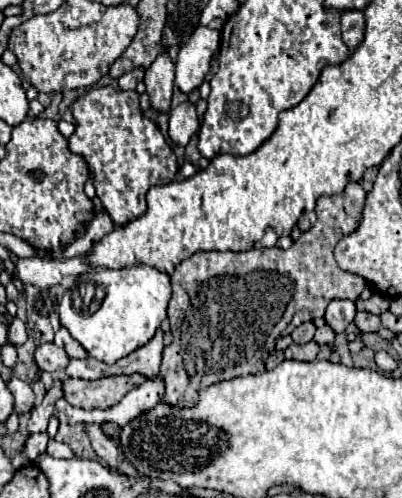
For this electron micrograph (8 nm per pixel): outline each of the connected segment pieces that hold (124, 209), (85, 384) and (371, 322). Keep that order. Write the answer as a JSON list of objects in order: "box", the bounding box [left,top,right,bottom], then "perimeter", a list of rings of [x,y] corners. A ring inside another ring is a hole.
[{"box":[68,87,178,225],"perimeter":[[[100,87],[86,95],[82,95],[74,105],[72,113],[76,117],[76,131],[68,139],[70,149],[78,155],[82,155],[88,163],[90,173],[94,175],[96,195],[102,199],[102,205],[106,207],[108,215],[116,225],[126,225],[128,221],[134,221],[136,217],[142,217],[146,213],[146,191],[154,185],[166,185],[172,183],[178,173],[176,157],[166,143],[164,135],[156,127],[154,121],[146,119],[138,105],[138,93],[136,91],[120,91],[112,87]]]},{"box":[64,375,146,409],"perimeter":[[[116,375],[104,377],[98,381],[84,379],[64,379],[64,399],[72,407],[80,409],[110,409],[122,401],[122,397],[142,385],[146,381],[144,375]]]},{"box":[356,311,382,333],"perimeter":[[[358,311],[356,315],[356,325],[360,331],[364,333],[378,333],[382,323],[380,323],[380,315],[372,315],[372,313],[366,313],[366,311]]]}]

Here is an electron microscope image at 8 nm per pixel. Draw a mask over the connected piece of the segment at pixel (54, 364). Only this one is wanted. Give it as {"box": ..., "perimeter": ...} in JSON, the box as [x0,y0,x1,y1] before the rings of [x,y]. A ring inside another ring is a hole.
{"box":[34,343,70,373],"perimeter":[[[42,343],[34,351],[34,363],[42,371],[52,373],[56,369],[64,369],[68,365],[68,361],[70,361],[70,357],[66,355],[66,351],[62,347],[56,347],[54,343]]]}

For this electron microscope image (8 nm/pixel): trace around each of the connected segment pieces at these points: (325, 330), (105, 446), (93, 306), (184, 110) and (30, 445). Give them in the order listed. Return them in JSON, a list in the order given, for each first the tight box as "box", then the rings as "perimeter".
[{"box":[314,325,336,345],"perimeter":[[[324,325],[324,327],[316,329],[316,335],[314,335],[314,341],[316,341],[318,345],[332,345],[332,343],[334,343],[334,337],[336,337],[336,333],[332,331],[332,327]]]},{"box":[86,425,122,473],"perimeter":[[[86,425],[86,427],[88,427],[88,437],[90,437],[90,443],[92,443],[96,455],[102,457],[102,461],[108,465],[108,469],[112,469],[114,473],[120,473],[118,467],[122,463],[122,457],[120,457],[118,445],[104,435],[100,425]]]},{"box":[58,265,170,365],"perimeter":[[[148,265],[118,271],[90,269],[88,273],[76,277],[74,287],[66,289],[58,307],[60,323],[90,357],[112,365],[154,337],[160,323],[166,319],[170,295],[170,275]]]},{"box":[168,103,200,147],"perimeter":[[[180,103],[178,107],[174,107],[170,111],[170,127],[168,127],[168,135],[170,141],[174,145],[186,147],[186,143],[190,141],[190,137],[200,129],[198,123],[198,115],[192,103]]]},{"box":[22,433,48,461],"perimeter":[[[44,433],[44,435],[30,435],[28,439],[26,439],[26,445],[24,445],[24,451],[22,451],[22,455],[28,459],[28,461],[34,461],[38,455],[42,455],[42,453],[46,453],[46,443],[48,443],[48,435]]]}]

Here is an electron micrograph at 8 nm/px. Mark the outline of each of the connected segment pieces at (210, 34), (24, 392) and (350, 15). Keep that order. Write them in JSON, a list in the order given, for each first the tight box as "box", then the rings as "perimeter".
[{"box":[174,27,220,95],"perimeter":[[[198,27],[192,33],[190,43],[180,49],[178,63],[176,63],[174,85],[182,93],[188,95],[190,91],[198,89],[204,83],[210,71],[210,63],[218,53],[218,47],[220,47],[220,31]]]},{"box":[8,377,34,415],"perimeter":[[[12,377],[12,381],[8,383],[8,389],[12,391],[14,395],[14,411],[20,415],[20,413],[28,413],[32,407],[34,407],[34,391],[28,383],[22,383],[20,379]]]},{"box":[342,11,364,51],"perimeter":[[[344,11],[342,13],[342,41],[354,51],[364,39],[364,13],[362,11]]]}]

